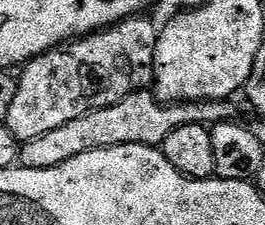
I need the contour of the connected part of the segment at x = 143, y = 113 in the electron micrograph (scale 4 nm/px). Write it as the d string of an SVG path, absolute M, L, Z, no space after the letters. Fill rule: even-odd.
M153 90L133 91L124 101L108 105L60 125L60 129L51 129L32 141L21 144L17 162L28 169L52 169L80 157L80 153L92 153L96 149L108 149L116 145L144 145L161 148L168 133L180 129L180 125L213 125L229 123L235 118L233 102L224 99L205 99L202 103L162 103Z

